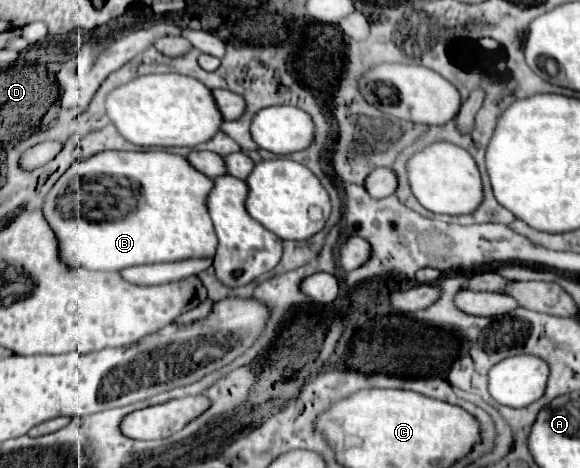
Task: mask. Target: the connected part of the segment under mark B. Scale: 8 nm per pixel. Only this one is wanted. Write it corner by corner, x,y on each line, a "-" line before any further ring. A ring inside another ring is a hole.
103,151
85,161
73,163
55,187
49,191
43,213
53,231
59,233
59,249
65,263
71,267
87,267
93,271
121,271
133,265
165,263
183,259
213,259
217,235
207,211
207,195
213,189
213,179
199,173
183,155
167,151
-
91,173
125,175
139,187
135,209
127,215
109,221
89,221
85,215
63,213
61,197
73,179
91,179

